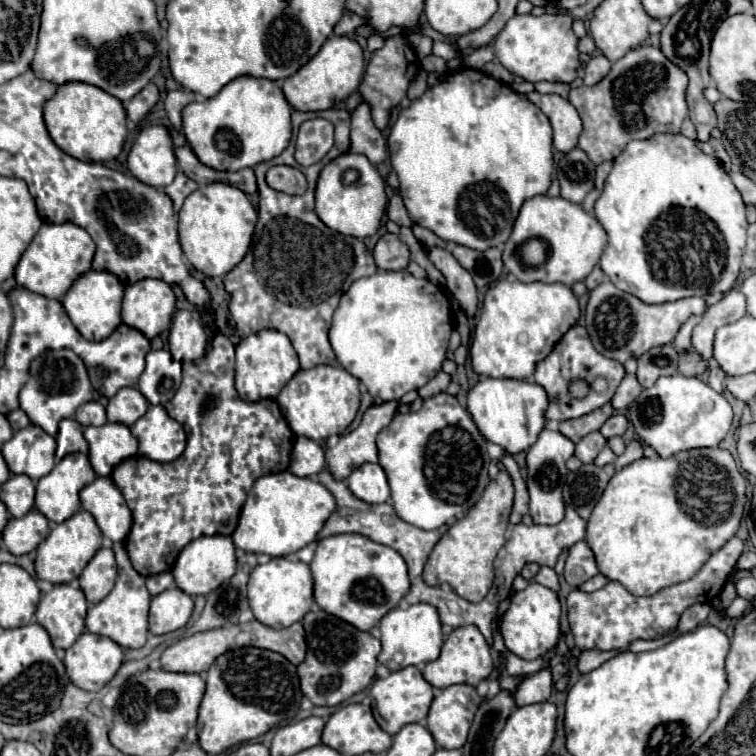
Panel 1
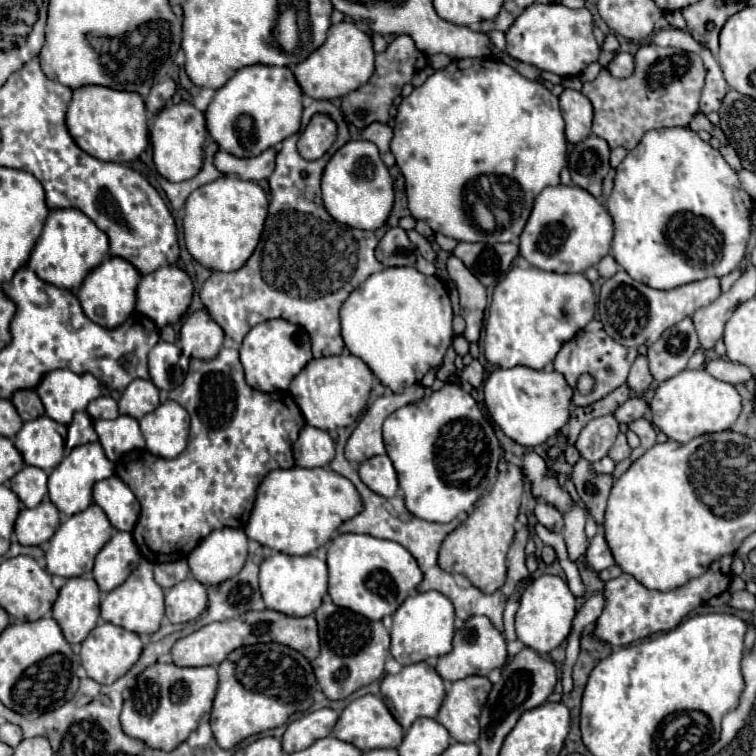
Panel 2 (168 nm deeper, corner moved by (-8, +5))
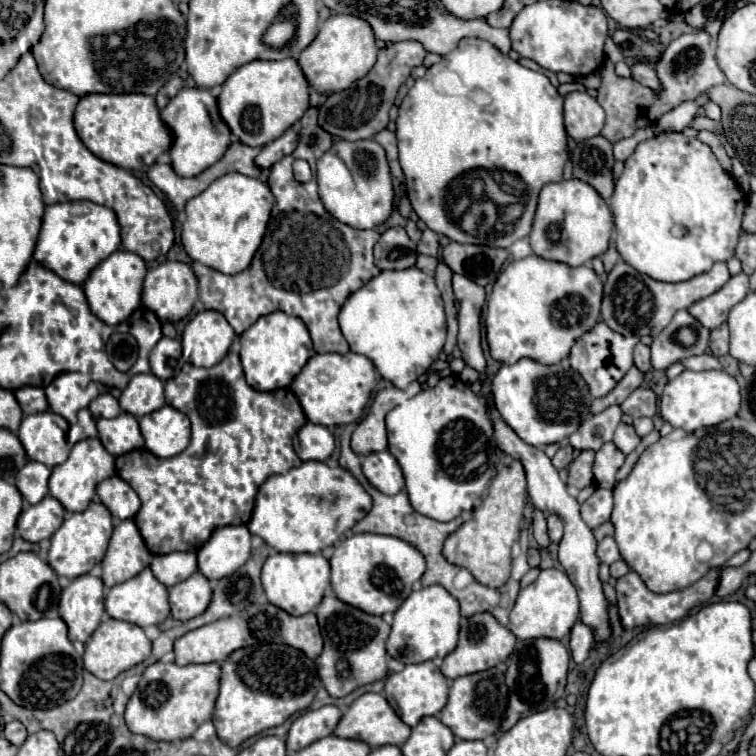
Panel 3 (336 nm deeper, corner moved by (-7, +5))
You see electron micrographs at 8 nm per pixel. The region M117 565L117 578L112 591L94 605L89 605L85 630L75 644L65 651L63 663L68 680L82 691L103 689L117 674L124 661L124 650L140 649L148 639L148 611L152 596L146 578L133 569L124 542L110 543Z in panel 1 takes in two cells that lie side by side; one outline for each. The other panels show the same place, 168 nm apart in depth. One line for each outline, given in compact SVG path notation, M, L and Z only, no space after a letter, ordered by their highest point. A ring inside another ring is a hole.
M124 542L110 543L117 565L117 578L112 591L94 605L89 605L85 618L85 630L94 635L109 637L122 649L140 649L148 639L148 611L152 596L146 586L146 578L133 569Z
M84 632L77 638L75 644L67 648L64 656L63 663L71 684L76 685L82 691L96 692L103 689L117 674L124 661L124 649L109 637Z

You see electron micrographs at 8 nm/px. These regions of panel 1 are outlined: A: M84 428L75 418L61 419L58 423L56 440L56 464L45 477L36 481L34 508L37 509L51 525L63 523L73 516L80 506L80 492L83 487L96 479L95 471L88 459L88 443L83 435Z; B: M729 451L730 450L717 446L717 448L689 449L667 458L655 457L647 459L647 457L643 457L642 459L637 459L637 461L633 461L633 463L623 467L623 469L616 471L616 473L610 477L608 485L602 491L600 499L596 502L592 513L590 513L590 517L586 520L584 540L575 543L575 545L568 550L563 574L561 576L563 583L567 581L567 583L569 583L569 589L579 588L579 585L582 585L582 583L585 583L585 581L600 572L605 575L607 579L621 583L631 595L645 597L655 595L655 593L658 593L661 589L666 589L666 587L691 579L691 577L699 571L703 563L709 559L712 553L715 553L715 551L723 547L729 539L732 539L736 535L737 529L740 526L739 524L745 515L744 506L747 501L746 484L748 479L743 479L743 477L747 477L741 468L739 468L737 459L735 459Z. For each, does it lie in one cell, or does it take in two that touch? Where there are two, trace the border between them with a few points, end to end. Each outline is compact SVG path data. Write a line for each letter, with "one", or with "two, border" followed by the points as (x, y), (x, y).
A: two, border (87, 454), (72, 452), (65, 454), (57, 461)
B: two, border (584, 539), (593, 555), (599, 571)

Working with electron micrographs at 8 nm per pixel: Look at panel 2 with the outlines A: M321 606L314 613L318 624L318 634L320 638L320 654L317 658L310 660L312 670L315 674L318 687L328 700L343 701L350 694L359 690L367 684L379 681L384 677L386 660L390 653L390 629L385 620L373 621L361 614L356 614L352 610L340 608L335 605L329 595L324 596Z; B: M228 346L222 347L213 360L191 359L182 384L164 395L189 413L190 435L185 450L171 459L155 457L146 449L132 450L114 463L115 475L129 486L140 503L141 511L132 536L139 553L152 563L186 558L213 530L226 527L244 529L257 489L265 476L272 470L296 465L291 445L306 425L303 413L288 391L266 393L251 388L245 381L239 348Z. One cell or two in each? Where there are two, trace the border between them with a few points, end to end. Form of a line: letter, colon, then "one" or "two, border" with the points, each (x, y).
A: one
B: one

